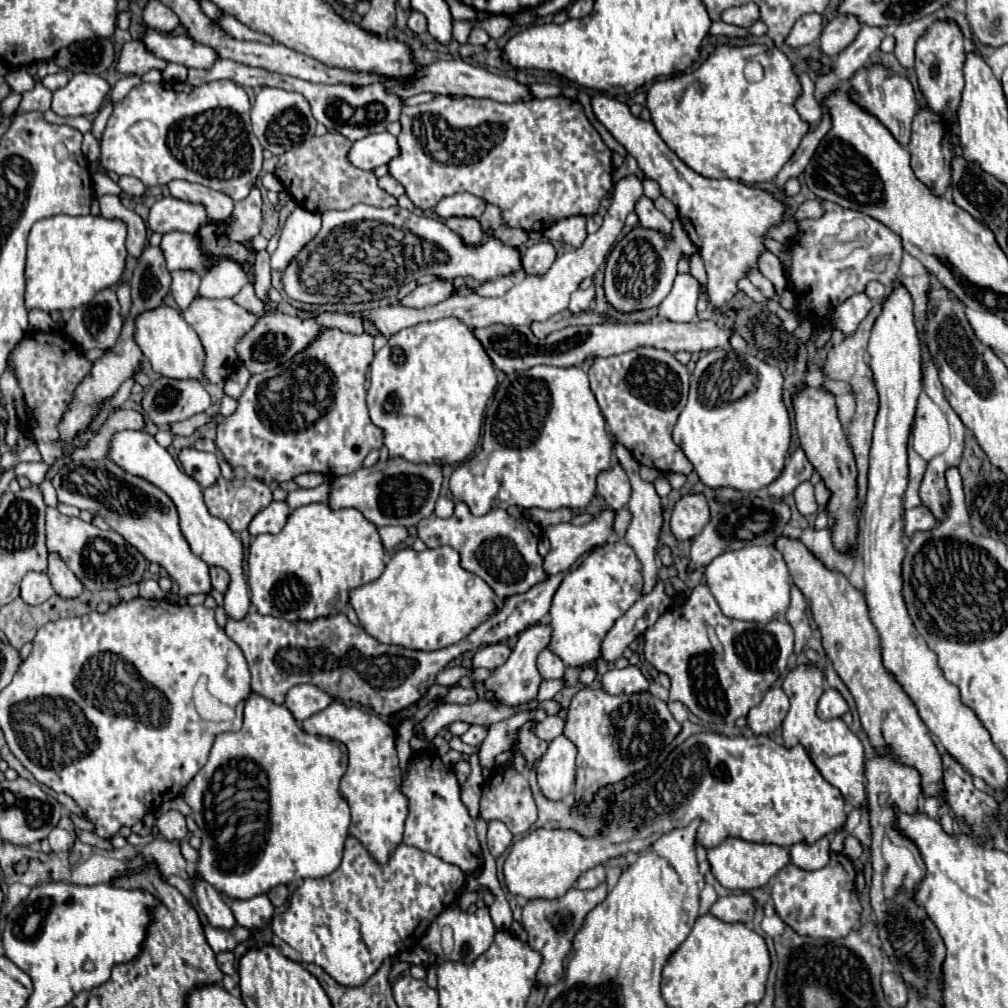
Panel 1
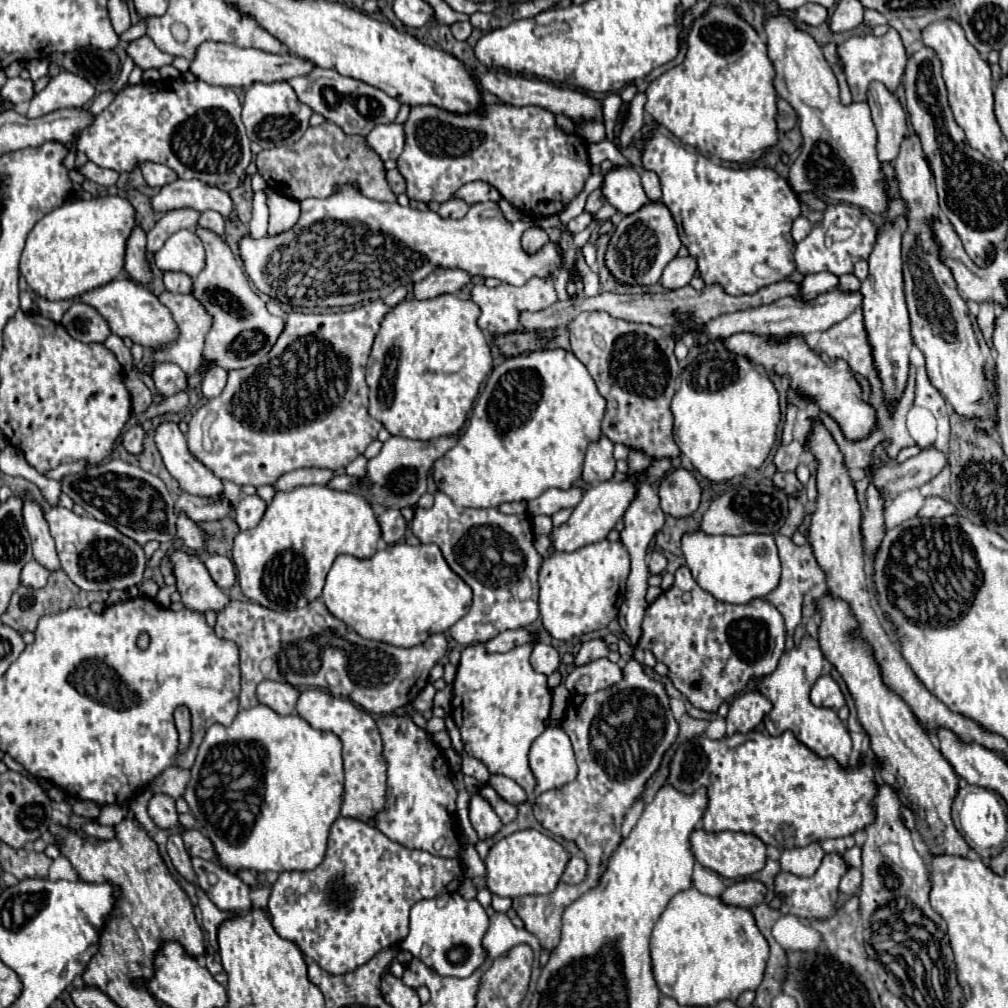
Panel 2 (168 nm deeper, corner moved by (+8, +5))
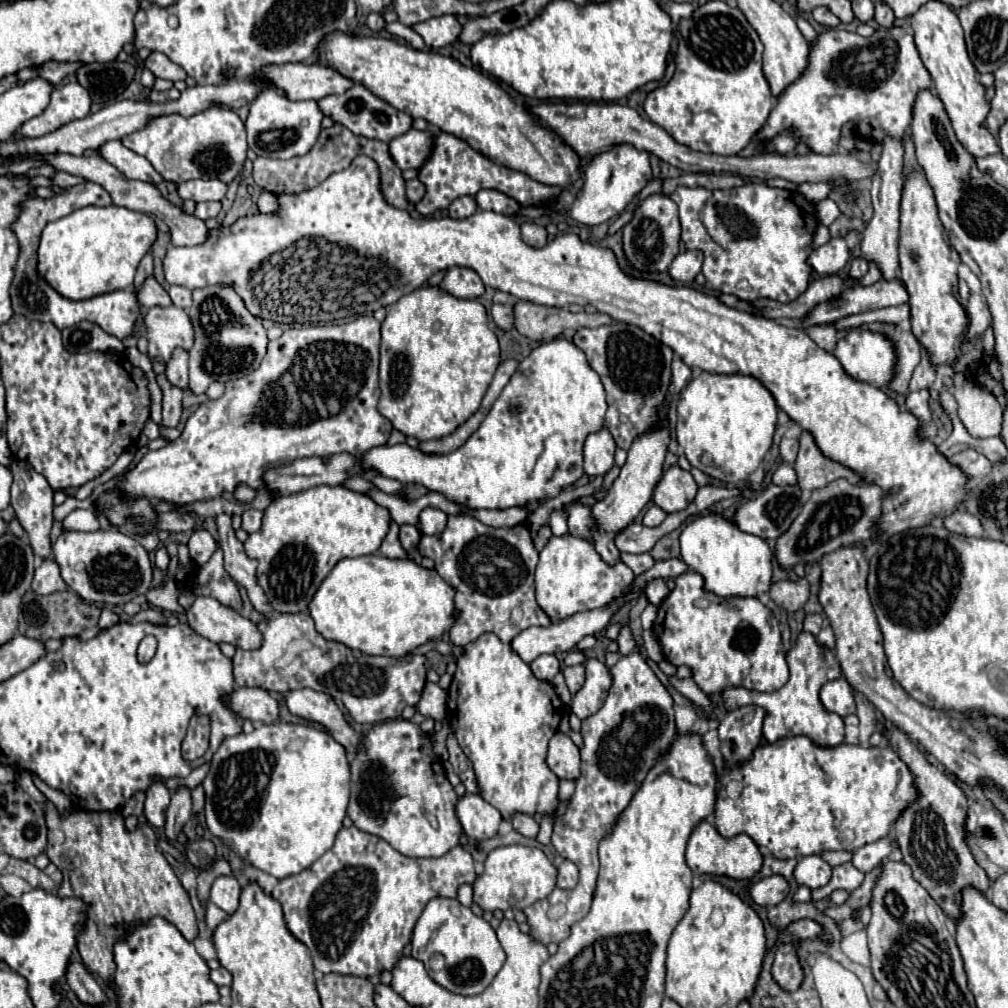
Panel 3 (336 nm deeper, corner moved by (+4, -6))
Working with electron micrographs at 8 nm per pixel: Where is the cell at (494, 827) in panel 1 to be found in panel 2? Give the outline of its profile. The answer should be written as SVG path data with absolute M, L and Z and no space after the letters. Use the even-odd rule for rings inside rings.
M472 795L470 821L472 821L472 827L476 829L480 841L492 839L502 829L502 821L494 813L494 809L488 805L488 801L484 801L480 795Z

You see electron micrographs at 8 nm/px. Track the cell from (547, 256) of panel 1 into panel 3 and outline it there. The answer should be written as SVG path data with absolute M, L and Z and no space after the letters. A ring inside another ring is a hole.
M524 222L520 226L522 230L522 240L532 246L532 248L542 248L546 244L546 228L534 222Z

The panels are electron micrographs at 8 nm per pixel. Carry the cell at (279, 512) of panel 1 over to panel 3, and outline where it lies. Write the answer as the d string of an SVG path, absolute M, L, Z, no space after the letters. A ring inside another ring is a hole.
M246 510L242 514L242 528L252 534L262 526L262 512L260 510Z

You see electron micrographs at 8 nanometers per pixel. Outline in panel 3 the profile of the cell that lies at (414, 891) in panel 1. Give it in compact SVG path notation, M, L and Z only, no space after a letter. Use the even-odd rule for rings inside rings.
M350 826L338 832L332 850L318 858L310 868L278 880L272 890L272 898L282 904L284 920L290 932L308 946L316 970L324 974L338 972L368 978L378 976L382 970L394 968L402 948L410 942L418 916L432 898L456 898L458 886L466 882L472 884L474 880L474 860L470 850L466 850L462 844L454 846L440 858L408 858L394 850L386 840Z

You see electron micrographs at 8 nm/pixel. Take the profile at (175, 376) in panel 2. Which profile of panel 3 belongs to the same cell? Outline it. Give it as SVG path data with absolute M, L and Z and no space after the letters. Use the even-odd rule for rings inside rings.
M182 348L174 350L174 356L170 356L170 364L166 364L166 376L168 380L178 386L188 386L188 352Z

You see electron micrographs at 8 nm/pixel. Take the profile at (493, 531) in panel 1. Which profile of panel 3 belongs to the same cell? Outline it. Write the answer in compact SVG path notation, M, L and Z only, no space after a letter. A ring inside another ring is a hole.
M448 516L446 530L440 536L422 536L418 552L436 562L436 572L456 590L454 596L454 624L450 626L450 642L464 648L484 632L494 632L502 642L512 642L522 630L530 626L550 626L552 620L542 612L534 598L534 568L538 564L538 552L532 544L530 532L524 524L512 528L492 528L478 522L472 516Z

